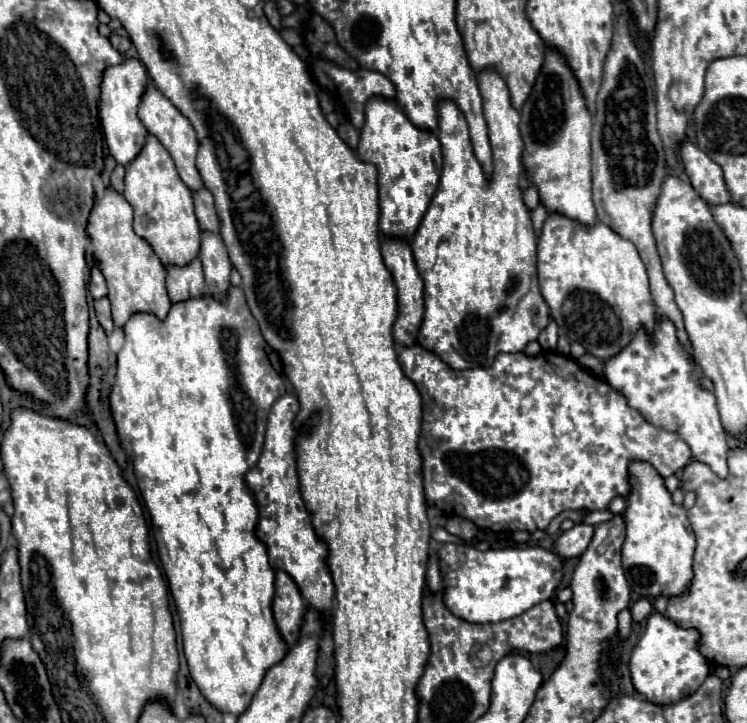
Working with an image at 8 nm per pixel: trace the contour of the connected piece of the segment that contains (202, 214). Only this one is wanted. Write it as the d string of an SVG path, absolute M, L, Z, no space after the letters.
M203 188L199 192L193 192L193 200L195 200L195 214L197 214L201 230L219 234L221 222L219 222L219 214L215 210L213 194L207 188Z

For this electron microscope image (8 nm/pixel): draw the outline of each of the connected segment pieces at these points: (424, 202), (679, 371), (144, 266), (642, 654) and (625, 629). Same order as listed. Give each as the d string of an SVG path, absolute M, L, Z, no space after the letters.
M371 98L365 106L365 126L361 130L357 156L361 162L373 164L379 172L379 228L383 236L411 240L419 228L419 218L423 218L439 186L443 154L437 136L413 126L395 100Z
M659 322L655 326L655 334L653 334L653 344L649 340L649 336L645 336L645 332L637 332L635 338L629 342L629 346L625 346L617 356L613 356L611 360L605 360L605 380L619 392L623 392L629 400L629 404L639 410L649 422L653 422L655 426L663 426L665 430L677 430L677 434L689 444L695 460L707 464L719 478L727 478L727 454L729 454L729 444L727 444L727 434L721 426L719 420L719 412L715 406L715 396L707 390L699 388L699 370L697 364L691 362L689 354L681 348L677 336L675 336L675 326L671 322Z
M105 190L103 198L95 200L95 206L89 216L87 234L93 244L93 258L99 262L101 272L109 286L111 314L113 324L117 328L125 326L131 316L137 312L155 314L155 318L163 320L171 310L171 300L165 290L165 268L159 258L153 254L149 244L133 232L133 210L129 202L117 194L115 190Z
M653 612L629 662L635 690L645 696L645 700L659 702L659 706L669 706L691 696L711 672L709 662L699 654L695 642L699 642L697 630L683 630L663 614Z
M621 610L617 618L619 618L619 634L621 634L621 638L627 638L629 632L631 632L631 624L633 624L631 612L629 610Z

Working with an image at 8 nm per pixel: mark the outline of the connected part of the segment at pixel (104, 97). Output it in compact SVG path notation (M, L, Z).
M125 60L119 66L111 66L103 74L101 82L101 124L105 132L105 142L109 146L111 156L117 164L129 166L131 160L143 150L147 140L147 130L137 118L137 108L147 90L147 70L139 60Z

